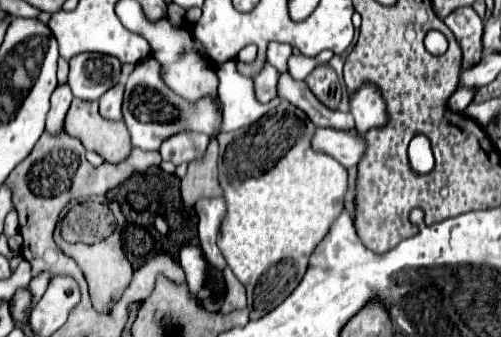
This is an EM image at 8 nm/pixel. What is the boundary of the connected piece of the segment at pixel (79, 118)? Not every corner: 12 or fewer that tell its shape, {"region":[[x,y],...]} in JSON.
{"region":[[73,99],[65,131],[109,163],[133,149],[123,121],[95,101]]}

